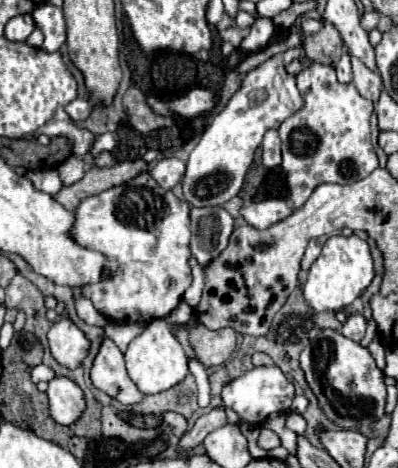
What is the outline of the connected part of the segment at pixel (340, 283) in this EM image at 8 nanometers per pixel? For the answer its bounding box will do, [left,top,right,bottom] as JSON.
[304,233,374,311]

